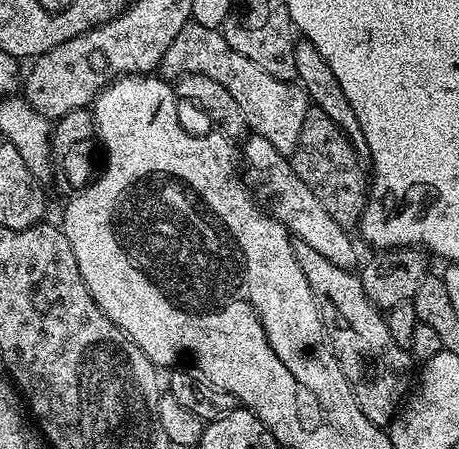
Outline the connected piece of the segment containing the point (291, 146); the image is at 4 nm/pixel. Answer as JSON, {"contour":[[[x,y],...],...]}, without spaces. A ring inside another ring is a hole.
{"contour":[[[189,21],[178,32],[178,36],[174,36],[170,48],[166,48],[158,70],[168,80],[175,80],[181,74],[201,74],[210,76],[210,80],[218,80],[218,84],[222,84],[222,88],[226,88],[230,96],[234,96],[234,104],[242,108],[242,116],[251,133],[270,140],[270,144],[274,144],[278,152],[291,156],[296,151],[304,121],[310,113],[307,90],[295,81],[283,82],[270,76],[270,72],[258,68],[254,60],[246,60],[242,52],[234,52],[234,48],[226,44],[220,30],[202,28],[202,24]]]}

